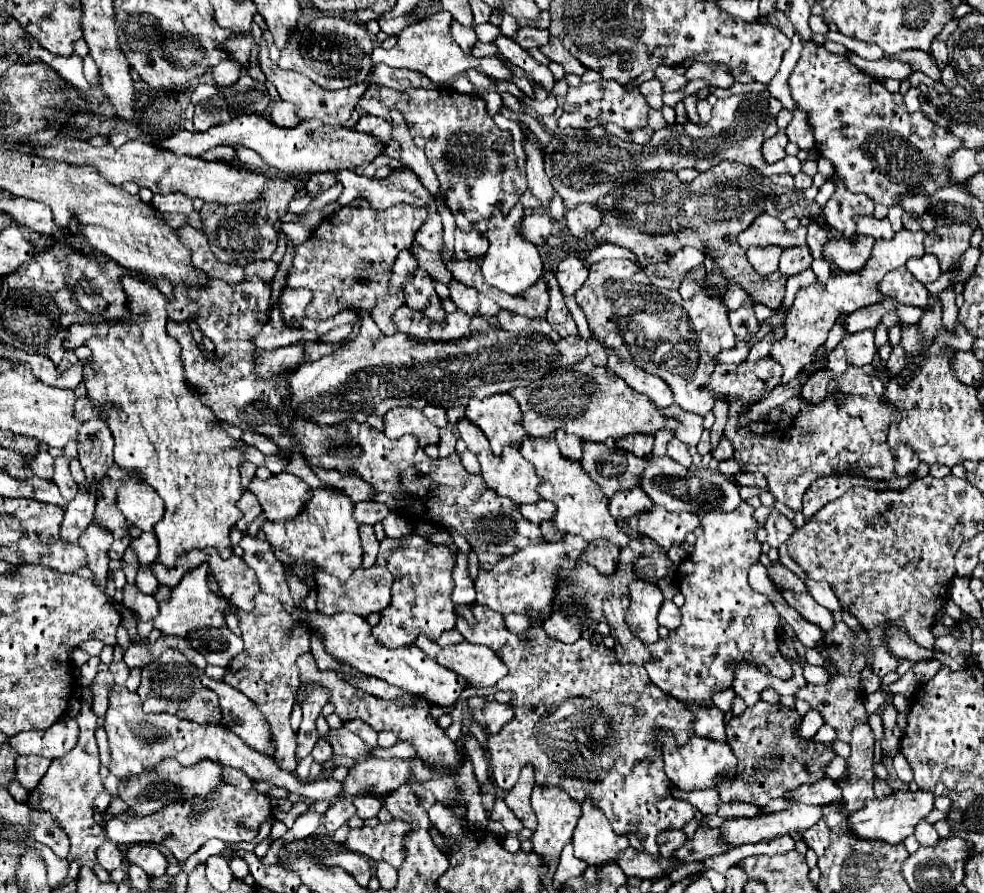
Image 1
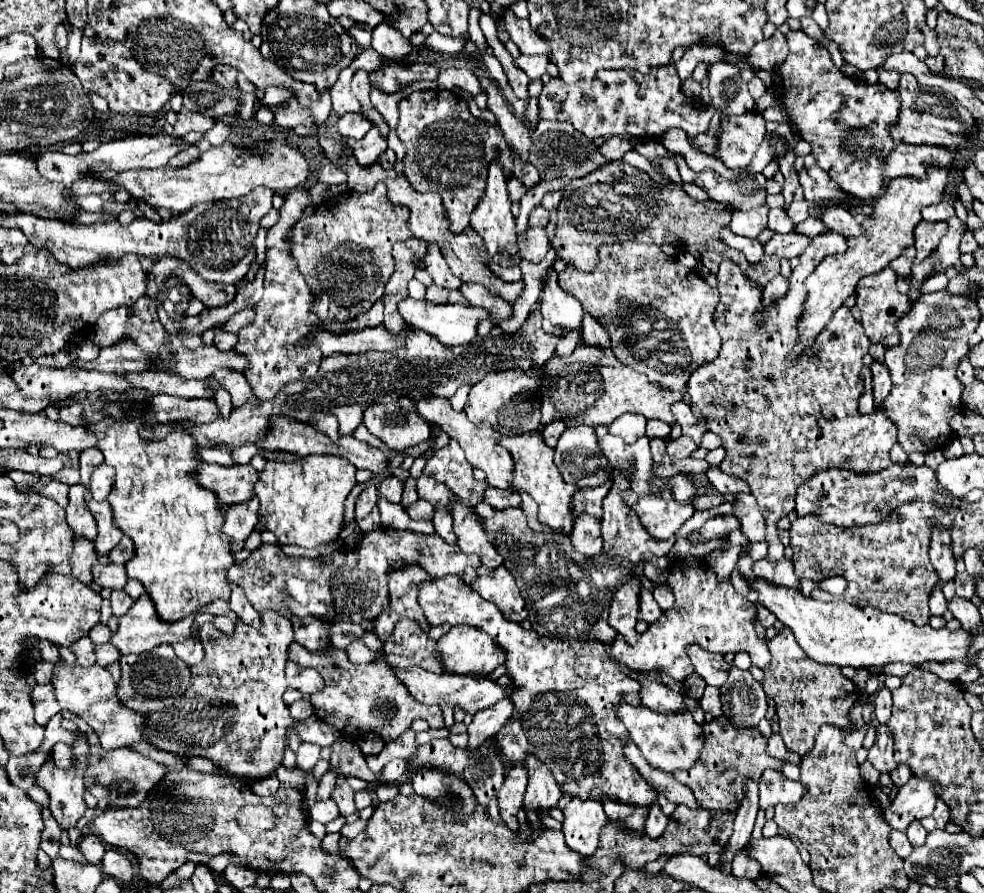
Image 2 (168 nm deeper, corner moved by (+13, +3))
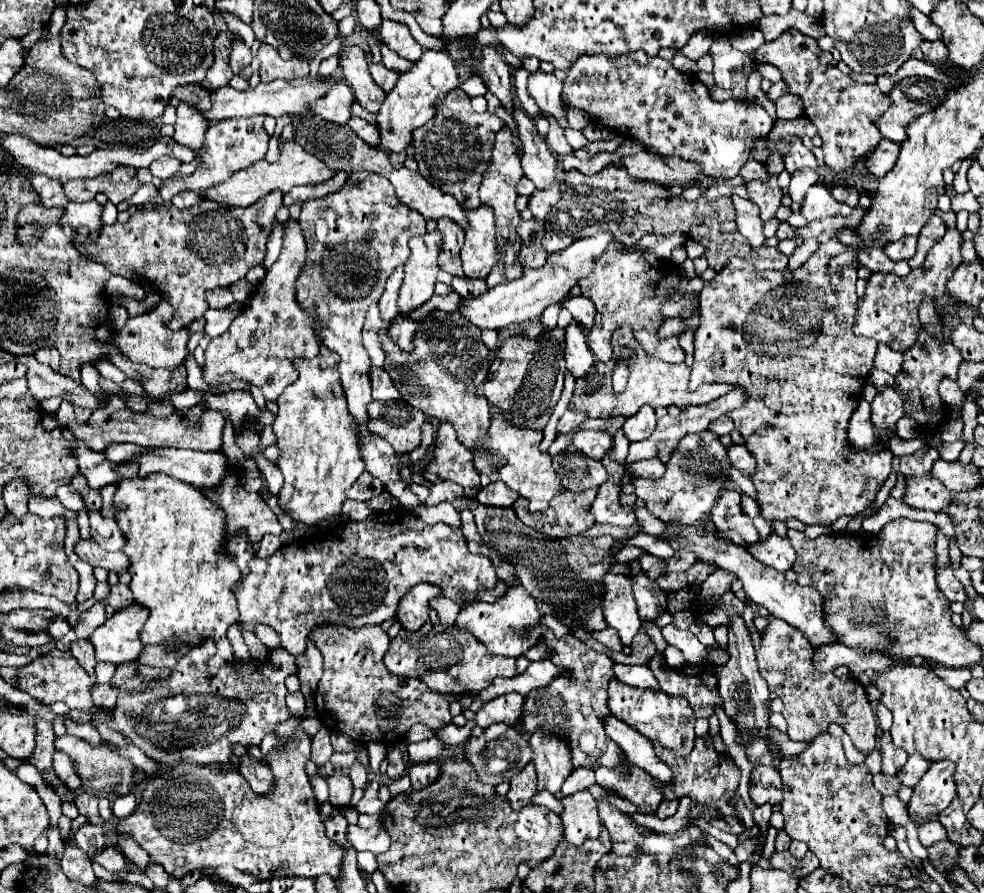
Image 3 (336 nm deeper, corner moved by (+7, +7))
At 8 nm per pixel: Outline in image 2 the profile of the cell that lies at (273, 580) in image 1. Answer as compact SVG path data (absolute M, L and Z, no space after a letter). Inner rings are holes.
M293 618L295 642L303 644L307 650L317 650L329 644L329 622L317 618Z

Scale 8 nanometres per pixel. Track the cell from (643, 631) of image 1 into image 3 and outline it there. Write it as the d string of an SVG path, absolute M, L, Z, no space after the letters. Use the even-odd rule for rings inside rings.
M609 572L603 580L605 586L605 598L601 602L605 620L611 628L615 628L623 640L625 646L631 644L633 636L641 628L639 610L633 598L631 590L631 576L629 574L615 574Z

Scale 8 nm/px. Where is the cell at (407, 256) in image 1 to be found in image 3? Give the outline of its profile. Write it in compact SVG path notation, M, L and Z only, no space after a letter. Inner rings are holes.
M441 232L411 238L411 256L405 262L405 278L399 292L399 314L409 316L419 306L423 306L433 296L433 286L437 282L437 254L441 244Z

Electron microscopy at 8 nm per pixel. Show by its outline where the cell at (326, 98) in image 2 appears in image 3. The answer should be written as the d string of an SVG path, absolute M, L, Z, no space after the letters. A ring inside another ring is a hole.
M333 55L321 61L319 65L319 73L324 79L329 80L332 77L331 73L334 73L338 67L338 56Z

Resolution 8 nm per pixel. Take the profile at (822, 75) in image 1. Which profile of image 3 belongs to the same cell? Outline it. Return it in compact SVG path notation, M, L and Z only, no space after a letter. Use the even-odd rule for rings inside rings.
M787 30L777 40L767 42L757 50L757 62L775 64L781 70L789 92L801 96L805 116L809 116L823 140L825 164L835 174L855 172L857 164L865 162L869 152L877 148L883 136L875 120L891 106L891 98L883 94L877 84L861 84L839 72L831 52L821 50L815 38L799 30Z

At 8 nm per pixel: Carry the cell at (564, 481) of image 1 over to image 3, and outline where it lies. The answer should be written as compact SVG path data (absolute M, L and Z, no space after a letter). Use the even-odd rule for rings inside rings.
M501 416L491 418L491 428L489 428L489 438L491 444L475 450L475 468L479 474L487 474L493 482L499 480L519 492L523 498L529 500L529 510L531 512L543 512L549 508L549 502L559 496L565 488L559 482L557 472L553 470L551 454L541 452L539 444L543 440L543 432L539 430L527 430L527 428L517 428L507 424Z

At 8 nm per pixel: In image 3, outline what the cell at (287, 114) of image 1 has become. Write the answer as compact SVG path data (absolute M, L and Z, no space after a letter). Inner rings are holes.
M337 82L329 90L329 94L325 94L321 100L317 100L313 108L309 108L309 112L335 124L347 124L347 120L351 118L349 106L353 104L353 100L355 98L351 88L347 88L345 82Z

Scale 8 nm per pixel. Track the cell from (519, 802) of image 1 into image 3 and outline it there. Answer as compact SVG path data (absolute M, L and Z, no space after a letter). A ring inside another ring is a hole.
M529 762L519 774L511 778L511 790L507 792L507 800L511 808L521 810L523 806L531 804L531 796L537 792L537 782L535 782L535 766Z

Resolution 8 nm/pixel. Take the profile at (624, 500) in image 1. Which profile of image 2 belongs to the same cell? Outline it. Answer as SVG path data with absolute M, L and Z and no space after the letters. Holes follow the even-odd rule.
M609 480L597 488L579 488L573 494L573 514L579 516L583 512L591 512L593 516L601 516L601 502L609 492Z

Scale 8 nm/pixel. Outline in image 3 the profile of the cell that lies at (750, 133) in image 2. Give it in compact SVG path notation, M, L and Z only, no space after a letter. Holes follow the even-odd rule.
M631 52L631 56L619 56L615 60L607 60L605 56L579 56L577 62L567 72L563 82L563 110L579 108L589 114L597 124L607 126L619 136L635 138L643 142L651 152L661 156L679 156L689 162L697 162L703 166L703 172L711 178L735 178L743 164L751 158L751 150L757 138L763 138L773 128L773 118L767 110L751 100L711 100L707 88L691 74L683 74L673 68L671 62L655 56L649 58L645 52Z

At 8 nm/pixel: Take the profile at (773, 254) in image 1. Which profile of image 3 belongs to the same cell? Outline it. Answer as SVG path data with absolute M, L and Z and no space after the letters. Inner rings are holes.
M733 194L731 198L733 198L733 204L735 204L739 234L749 240L751 248L761 248L763 242L765 242L765 236L763 236L763 230L761 230L763 224L759 224L759 216L755 216L755 206L749 200L739 198L737 194Z

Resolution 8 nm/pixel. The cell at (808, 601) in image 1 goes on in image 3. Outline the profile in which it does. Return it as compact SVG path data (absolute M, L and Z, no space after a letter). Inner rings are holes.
M771 534L769 540L759 540L747 548L757 560L763 564L777 568L779 572L787 572L795 566L797 554L787 538L781 538L777 534Z

